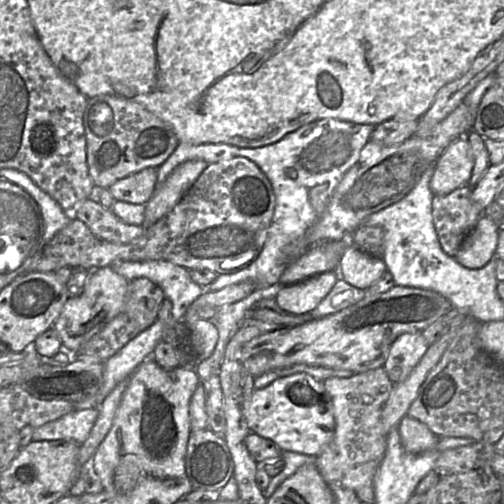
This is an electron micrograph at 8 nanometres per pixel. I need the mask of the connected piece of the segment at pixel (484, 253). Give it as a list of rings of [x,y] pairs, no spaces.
[[[486,216],[478,220],[475,227],[465,236],[455,259],[463,267],[478,269],[488,263],[494,255],[499,229]]]

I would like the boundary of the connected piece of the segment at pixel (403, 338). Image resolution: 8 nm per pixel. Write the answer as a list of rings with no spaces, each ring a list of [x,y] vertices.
[[[422,333],[402,334],[393,341],[383,364],[393,385],[403,382],[410,375],[428,347]]]

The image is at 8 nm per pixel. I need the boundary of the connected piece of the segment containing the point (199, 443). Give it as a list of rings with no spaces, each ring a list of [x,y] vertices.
[[[212,430],[191,431],[186,455],[185,471],[194,489],[221,489],[233,476],[234,464],[223,438]]]

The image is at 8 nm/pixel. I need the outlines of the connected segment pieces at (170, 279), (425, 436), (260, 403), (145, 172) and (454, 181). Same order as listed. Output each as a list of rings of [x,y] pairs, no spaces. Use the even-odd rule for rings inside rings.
[[[116,260],[111,267],[128,281],[147,278],[158,285],[172,303],[175,320],[183,320],[188,307],[207,290],[191,279],[188,269],[164,260]]]
[[[405,415],[397,427],[401,444],[407,452],[419,454],[436,448],[439,437],[424,423]]]
[[[305,373],[280,377],[262,389],[255,389],[246,405],[245,419],[251,432],[272,440],[282,451],[297,452],[313,457],[321,453],[329,444],[335,428],[332,405],[322,381]]]
[[[145,168],[112,184],[108,190],[115,201],[144,204],[157,189],[158,168]]]
[[[465,137],[453,140],[437,159],[430,180],[434,195],[446,195],[468,185],[474,158]]]

